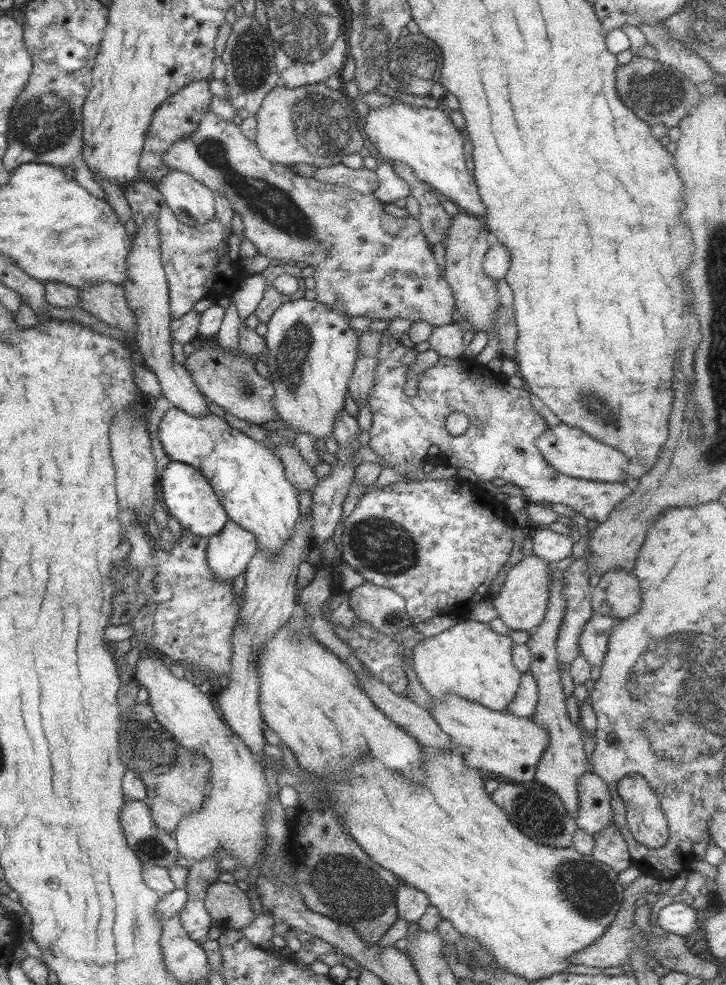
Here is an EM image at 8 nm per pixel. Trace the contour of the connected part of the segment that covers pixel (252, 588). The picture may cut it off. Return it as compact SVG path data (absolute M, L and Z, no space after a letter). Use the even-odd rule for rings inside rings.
M301 514L297 521L297 528L294 535L287 541L280 552L276 556L270 556L266 558L262 554L262 550L257 550L250 562L248 563L246 570L246 581L243 594L241 595L241 602L239 603L238 625L236 625L236 631L234 631L234 655L232 655L232 671L230 671L230 684L225 687L224 691L218 695L216 703L220 706L221 718L231 728L234 735L238 736L242 743L255 754L255 758L261 762L264 760L264 746L266 746L267 740L264 735L264 721L262 720L262 711L260 711L260 705L258 705L258 696L260 696L260 677L258 677L258 669L256 669L256 662L258 662L258 652L268 640L274 638L274 634L289 622L293 612L298 608L298 603L294 602L294 596L296 591L296 576L298 576L299 566L304 558L304 549L308 547L308 544L312 544L312 533L308 537L310 528L313 527L312 514L308 514L303 517Z

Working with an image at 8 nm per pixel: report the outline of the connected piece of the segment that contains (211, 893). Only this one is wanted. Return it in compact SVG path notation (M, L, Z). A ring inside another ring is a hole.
M222 881L212 882L206 890L205 910L219 926L228 929L246 928L257 914L252 911L246 891Z

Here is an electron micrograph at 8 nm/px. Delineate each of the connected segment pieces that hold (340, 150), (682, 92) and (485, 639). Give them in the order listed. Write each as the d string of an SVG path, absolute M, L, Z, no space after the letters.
M324 82L306 84L298 88L290 88L280 84L266 94L259 112L254 114L254 117L258 121L255 141L261 155L266 160L278 164L290 166L306 163L310 166L329 167L340 164L344 156L356 154L364 146L367 146L366 137L361 131L362 119L354 107L354 96L348 98L344 92L330 89Z
M637 58L628 65L616 69L616 91L626 107L649 125L678 127L688 112L698 106L701 94L692 81L673 67L648 58Z
M459 619L453 627L416 644L412 665L432 699L458 694L460 698L504 713L520 688L521 672L512 663L514 644L510 634L496 633L488 623Z

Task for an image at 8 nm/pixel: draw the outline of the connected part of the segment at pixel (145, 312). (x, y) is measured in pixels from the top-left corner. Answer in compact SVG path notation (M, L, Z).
M156 214L148 216L144 224L138 227L136 236L132 240L128 265L128 276L120 285L124 287L124 297L128 307L134 311L136 317L136 344L144 359L144 365L154 371L160 383L162 394L168 399L170 406L182 409L193 417L206 416L211 413L208 409L206 396L201 393L197 384L192 380L188 370L172 358L172 342L170 325L172 317L169 307L169 284L165 277L165 270L161 263L160 240Z

